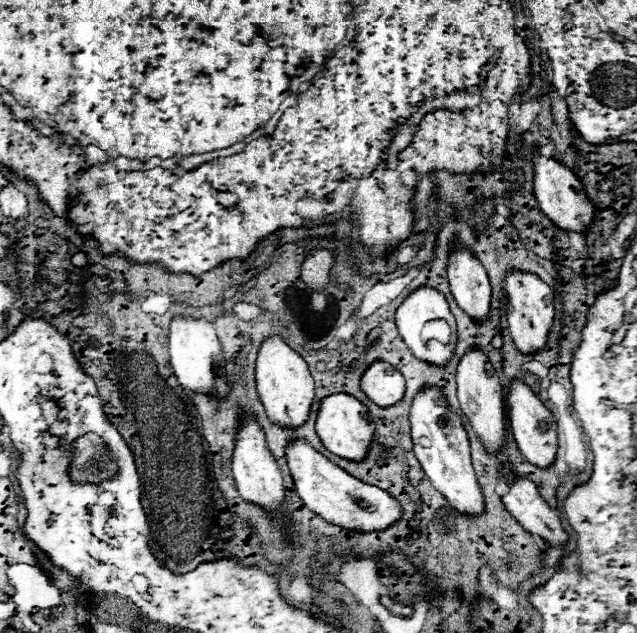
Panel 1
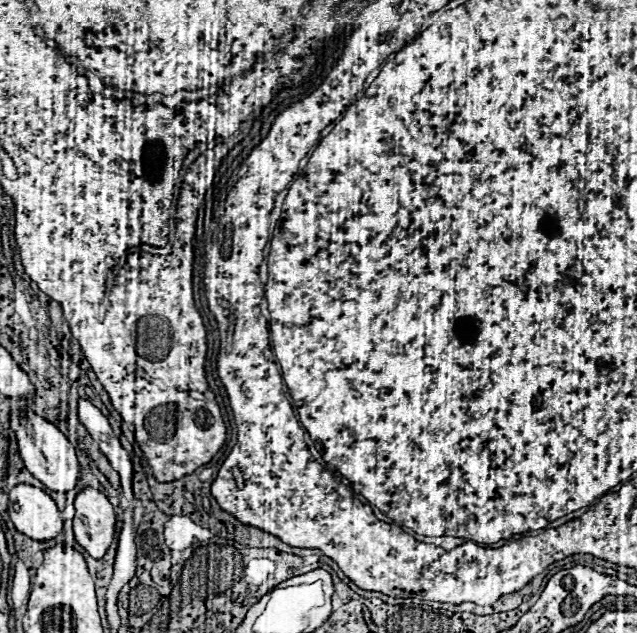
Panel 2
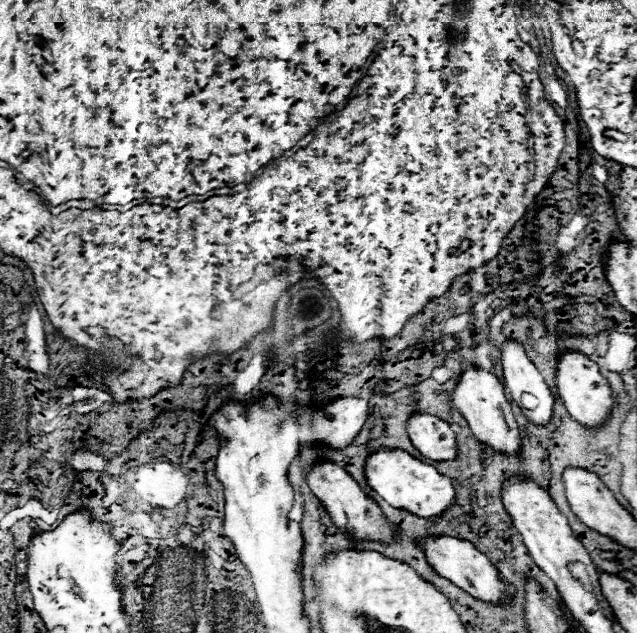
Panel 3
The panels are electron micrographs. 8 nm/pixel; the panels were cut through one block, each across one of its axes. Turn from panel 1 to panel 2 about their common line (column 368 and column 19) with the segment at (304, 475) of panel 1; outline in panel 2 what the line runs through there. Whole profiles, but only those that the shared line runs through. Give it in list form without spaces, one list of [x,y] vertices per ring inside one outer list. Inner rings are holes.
[[[14,486],[10,490],[8,514],[16,530],[32,540],[46,542],[62,532],[62,518],[56,502],[36,486]]]

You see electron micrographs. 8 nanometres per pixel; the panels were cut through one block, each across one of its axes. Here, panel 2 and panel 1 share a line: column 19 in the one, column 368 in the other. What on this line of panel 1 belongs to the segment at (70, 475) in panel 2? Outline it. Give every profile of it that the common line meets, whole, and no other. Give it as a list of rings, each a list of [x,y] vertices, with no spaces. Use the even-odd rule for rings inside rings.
[[[340,392],[340,394],[330,394],[322,398],[316,414],[316,434],[332,454],[348,460],[362,460],[374,438],[374,424],[368,414],[368,408],[360,400]]]

